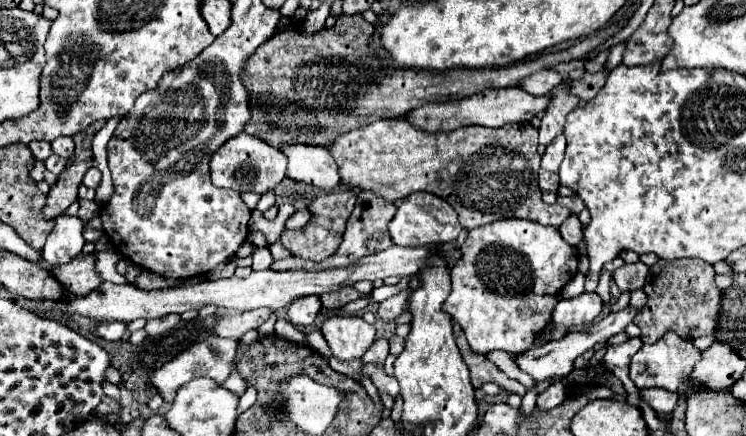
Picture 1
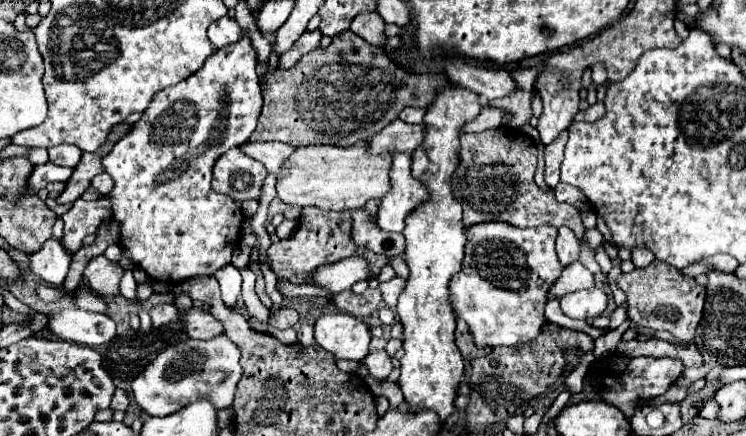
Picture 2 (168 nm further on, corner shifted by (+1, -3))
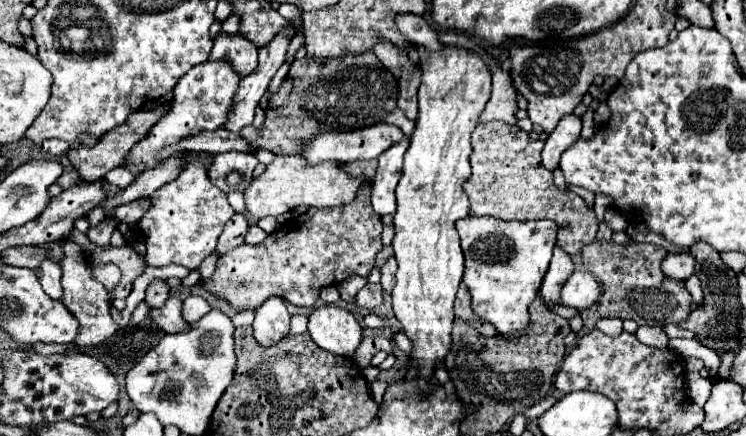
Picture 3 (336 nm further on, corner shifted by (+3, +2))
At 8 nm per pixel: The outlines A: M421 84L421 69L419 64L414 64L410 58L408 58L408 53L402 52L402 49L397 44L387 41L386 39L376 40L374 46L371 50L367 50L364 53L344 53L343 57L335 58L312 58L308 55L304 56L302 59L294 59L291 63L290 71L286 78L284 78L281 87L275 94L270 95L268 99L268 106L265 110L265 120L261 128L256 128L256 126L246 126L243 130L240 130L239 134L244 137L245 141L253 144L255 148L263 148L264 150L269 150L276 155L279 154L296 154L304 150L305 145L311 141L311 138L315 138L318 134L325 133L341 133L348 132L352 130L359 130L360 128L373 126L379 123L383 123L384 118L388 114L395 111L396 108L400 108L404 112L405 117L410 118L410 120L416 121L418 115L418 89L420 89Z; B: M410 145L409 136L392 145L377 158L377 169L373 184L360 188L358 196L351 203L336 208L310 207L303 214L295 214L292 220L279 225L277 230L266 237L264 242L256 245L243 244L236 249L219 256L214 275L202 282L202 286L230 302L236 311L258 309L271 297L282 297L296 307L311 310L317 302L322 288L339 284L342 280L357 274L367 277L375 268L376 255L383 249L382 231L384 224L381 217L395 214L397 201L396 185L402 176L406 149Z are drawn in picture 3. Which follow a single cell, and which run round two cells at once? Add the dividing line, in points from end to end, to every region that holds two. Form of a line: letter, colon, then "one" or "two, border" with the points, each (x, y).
A: two, border (370, 51), (396, 78), (398, 83), (396, 94), (397, 107)
B: two, border (370, 186), (371, 208), (380, 217)

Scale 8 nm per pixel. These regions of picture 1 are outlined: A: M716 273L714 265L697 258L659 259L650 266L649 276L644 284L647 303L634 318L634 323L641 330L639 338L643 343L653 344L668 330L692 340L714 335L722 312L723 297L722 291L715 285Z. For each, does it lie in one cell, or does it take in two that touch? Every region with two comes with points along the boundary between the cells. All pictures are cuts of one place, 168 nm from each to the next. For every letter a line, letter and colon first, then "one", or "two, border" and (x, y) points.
A: one

